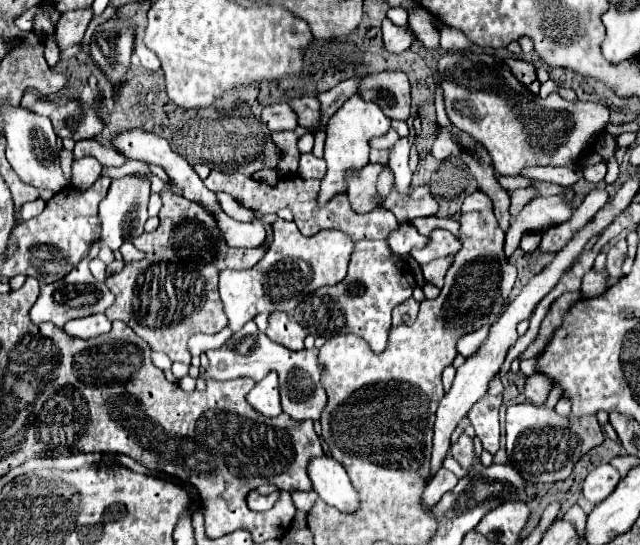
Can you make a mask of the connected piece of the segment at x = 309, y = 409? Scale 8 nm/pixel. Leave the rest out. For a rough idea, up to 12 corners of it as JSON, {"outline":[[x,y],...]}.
{"outline":[[250,321],[206,351],[204,380],[280,377],[282,409],[318,421],[318,349],[290,351]]}

